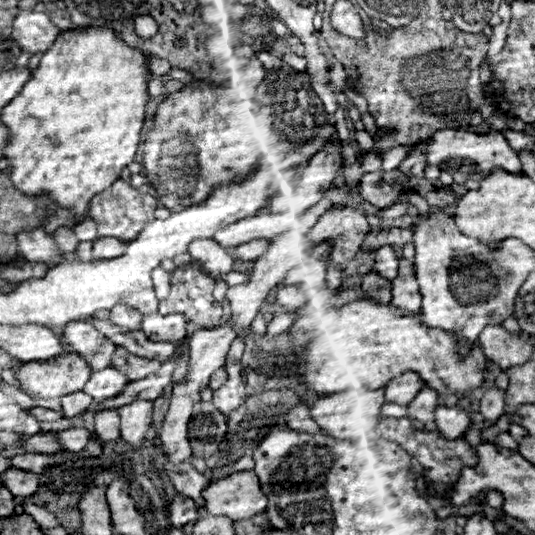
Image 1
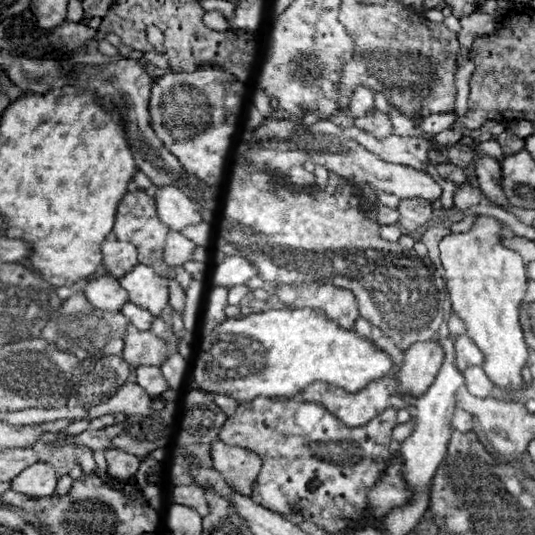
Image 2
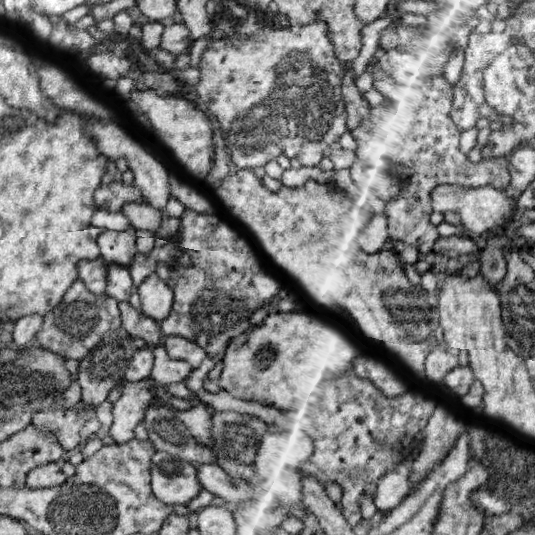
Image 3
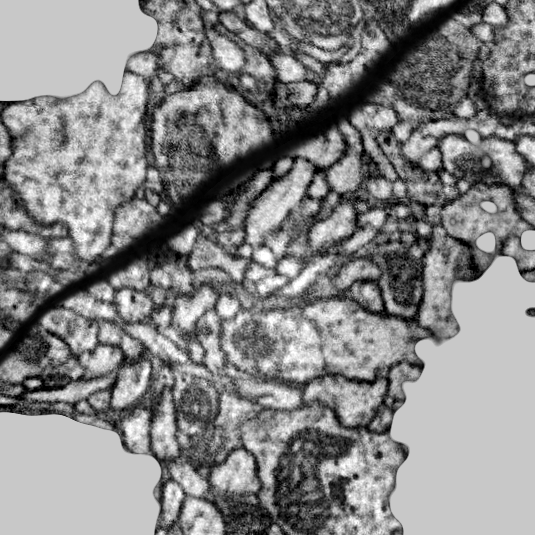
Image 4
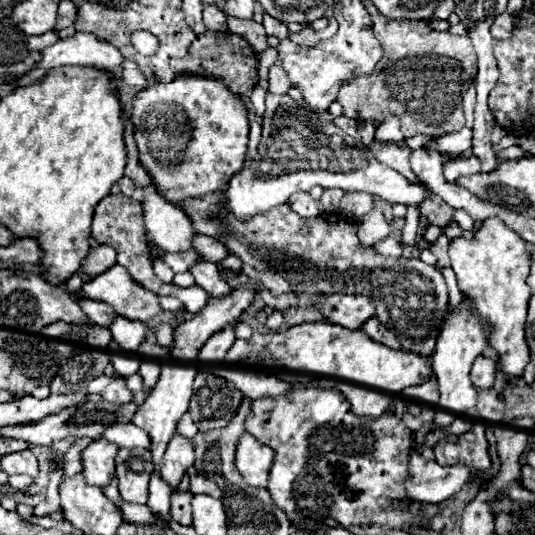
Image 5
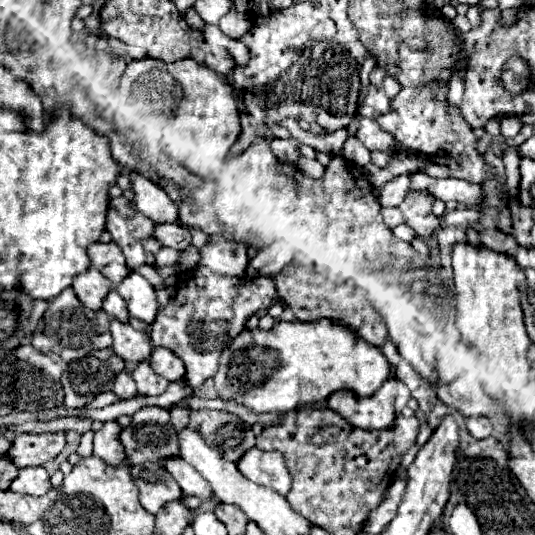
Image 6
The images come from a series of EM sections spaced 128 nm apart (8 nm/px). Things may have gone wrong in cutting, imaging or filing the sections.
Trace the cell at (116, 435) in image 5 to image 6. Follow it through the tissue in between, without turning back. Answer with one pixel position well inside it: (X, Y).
(194, 484)

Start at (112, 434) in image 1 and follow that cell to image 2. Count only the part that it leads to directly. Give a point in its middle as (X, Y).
(132, 401)

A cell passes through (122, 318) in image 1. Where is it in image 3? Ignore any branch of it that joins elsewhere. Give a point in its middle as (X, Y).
(93, 273)

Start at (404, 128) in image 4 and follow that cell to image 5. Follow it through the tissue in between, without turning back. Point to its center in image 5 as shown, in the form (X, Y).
(462, 141)

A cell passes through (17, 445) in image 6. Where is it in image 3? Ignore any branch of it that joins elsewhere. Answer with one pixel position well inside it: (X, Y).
(67, 424)

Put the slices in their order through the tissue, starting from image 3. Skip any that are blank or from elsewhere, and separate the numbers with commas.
3, 6, 2, 5, 4, 1

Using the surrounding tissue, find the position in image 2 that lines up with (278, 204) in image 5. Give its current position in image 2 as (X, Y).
(264, 192)

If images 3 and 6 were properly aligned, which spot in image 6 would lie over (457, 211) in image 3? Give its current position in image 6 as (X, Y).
(466, 203)

